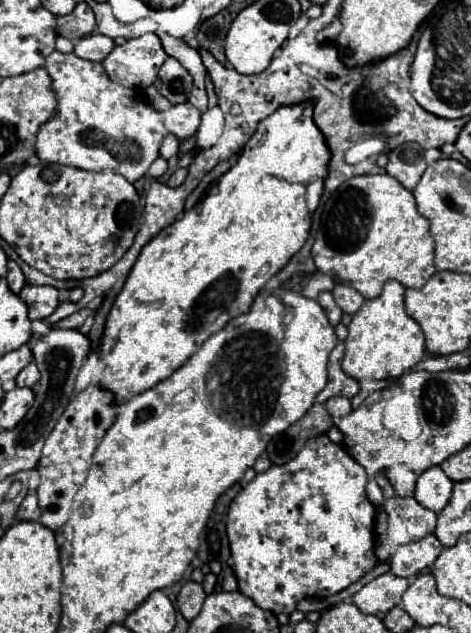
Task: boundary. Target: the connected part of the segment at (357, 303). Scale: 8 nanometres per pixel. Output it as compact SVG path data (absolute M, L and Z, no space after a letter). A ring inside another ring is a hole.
M337 284L335 290L333 290L333 296L335 296L335 302L337 306L345 312L345 314L355 314L361 306L363 306L363 296L359 292L355 292L353 288L345 286L345 284Z

